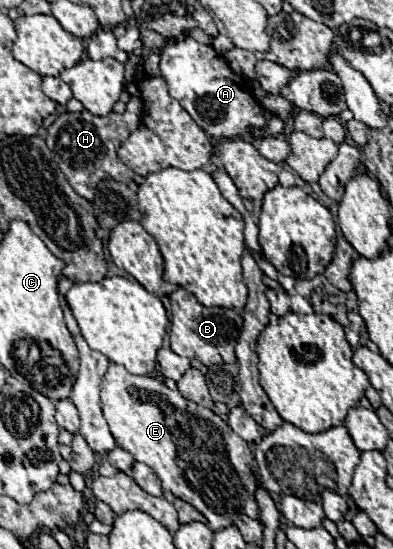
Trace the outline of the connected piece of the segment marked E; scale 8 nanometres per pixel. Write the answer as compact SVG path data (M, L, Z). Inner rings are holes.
M110 362L108 372L102 380L102 414L110 426L110 432L118 446L134 456L134 460L148 464L166 492L172 492L180 500L192 504L204 518L206 526L212 532L232 526L238 516L260 518L254 492L258 488L258 476L254 474L254 456L248 444L230 430L230 426L214 414L210 408L198 406L196 402L186 400L178 390L166 388L164 382L154 380L152 376L134 376L124 366Z

